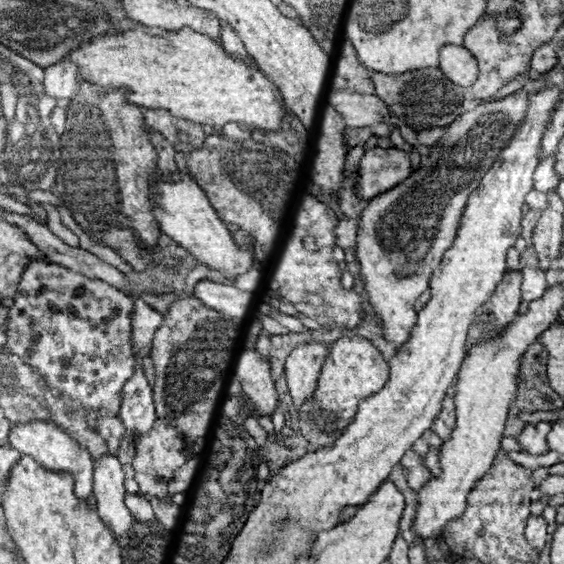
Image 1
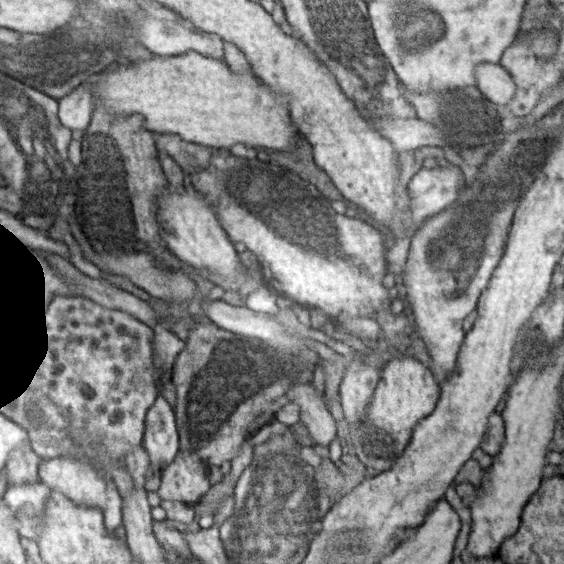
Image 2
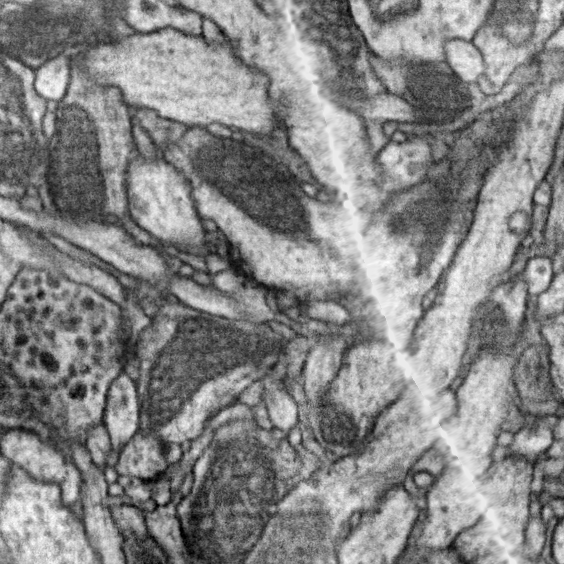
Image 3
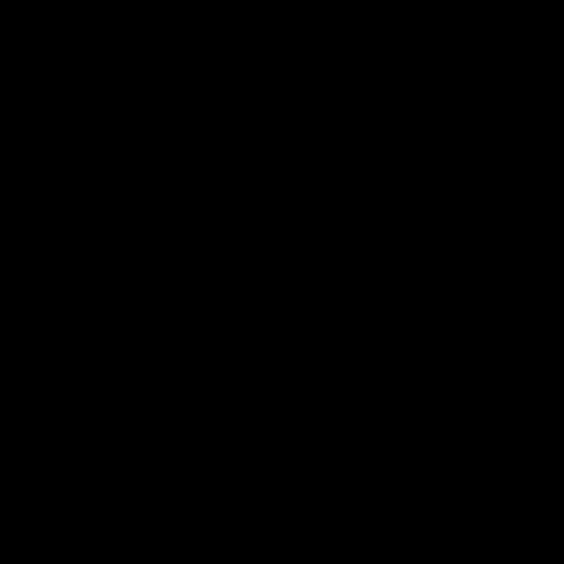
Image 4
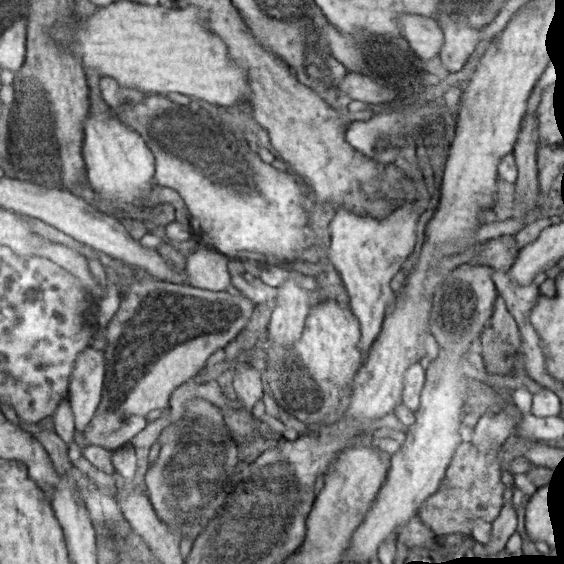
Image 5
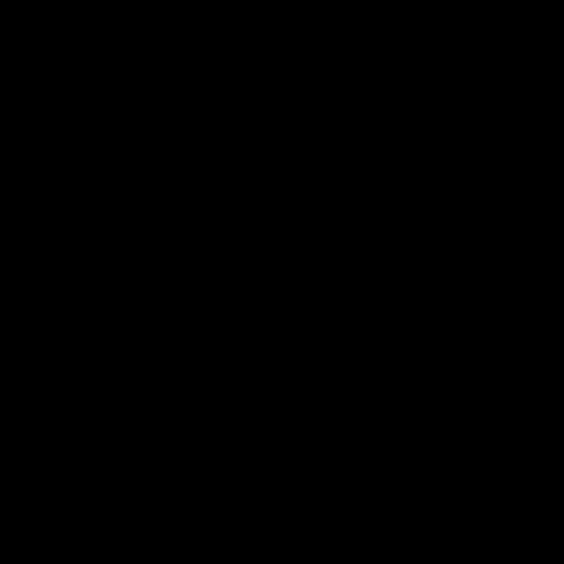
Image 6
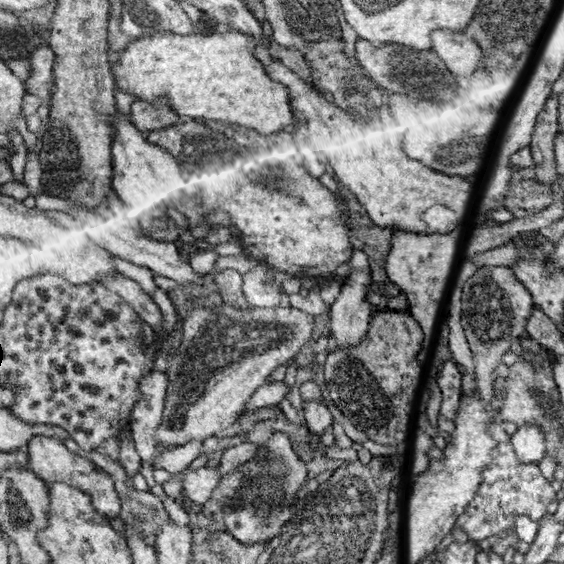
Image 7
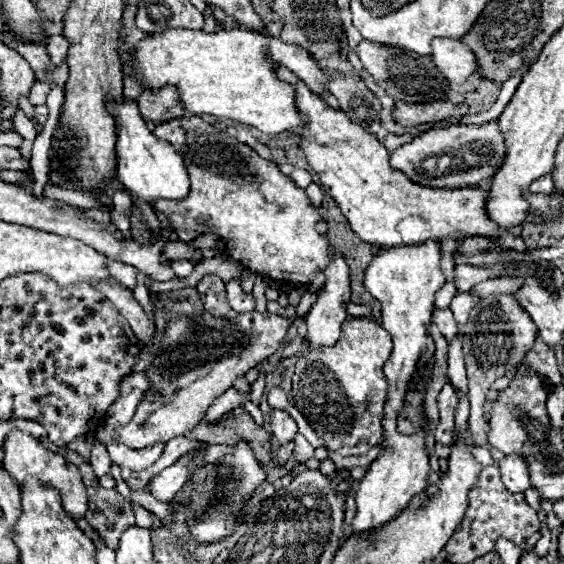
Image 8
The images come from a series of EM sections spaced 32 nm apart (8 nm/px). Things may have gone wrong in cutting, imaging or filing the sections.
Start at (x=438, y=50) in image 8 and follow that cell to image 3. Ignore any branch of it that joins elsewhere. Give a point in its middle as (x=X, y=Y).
(x=464, y=59)

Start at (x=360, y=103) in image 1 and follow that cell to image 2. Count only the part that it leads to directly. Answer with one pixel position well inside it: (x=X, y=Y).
(x=403, y=135)

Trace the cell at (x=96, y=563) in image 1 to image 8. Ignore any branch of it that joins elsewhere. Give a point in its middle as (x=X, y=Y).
(x=59, y=557)

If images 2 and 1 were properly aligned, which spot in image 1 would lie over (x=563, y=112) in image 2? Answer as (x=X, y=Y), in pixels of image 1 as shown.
(x=524, y=97)

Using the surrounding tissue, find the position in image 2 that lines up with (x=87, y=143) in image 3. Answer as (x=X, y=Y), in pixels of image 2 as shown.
(x=113, y=170)

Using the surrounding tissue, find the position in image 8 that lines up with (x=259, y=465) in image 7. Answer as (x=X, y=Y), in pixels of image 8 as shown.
(x=221, y=468)

